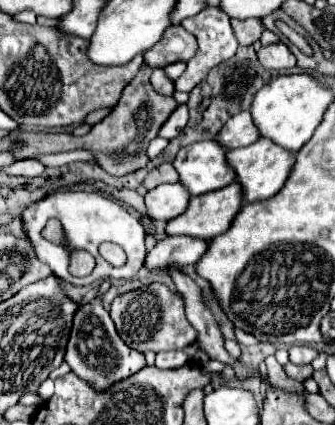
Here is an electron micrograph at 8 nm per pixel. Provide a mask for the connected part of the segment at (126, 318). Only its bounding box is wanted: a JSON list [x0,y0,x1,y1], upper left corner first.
[111,283,197,351]

